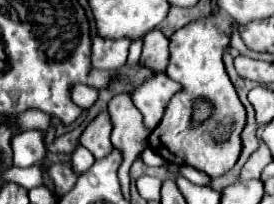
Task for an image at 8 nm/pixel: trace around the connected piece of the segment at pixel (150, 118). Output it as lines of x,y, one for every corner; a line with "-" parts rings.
157,73
151,81
143,83
143,87
131,91
131,97
139,107
139,111
143,113
147,127
159,125
159,119
163,119
163,111
167,109
167,103
177,91
179,91
179,83
171,81
165,73

